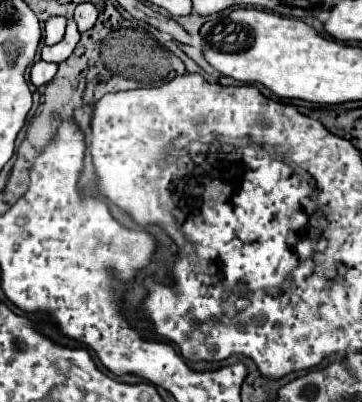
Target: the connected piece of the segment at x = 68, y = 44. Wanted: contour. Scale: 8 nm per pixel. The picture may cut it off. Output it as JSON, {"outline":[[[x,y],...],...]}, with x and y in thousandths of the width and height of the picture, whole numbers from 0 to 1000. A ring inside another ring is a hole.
{"outline":[[[188,52],[188,72],[182,72],[182,87],[166,107],[144,112],[144,117],[122,117],[116,122],[116,147],[122,152],[138,152],[138,157],[171,157],[177,147],[188,147],[210,117],[210,107],[221,102],[221,82],[204,62],[204,52]]]}

